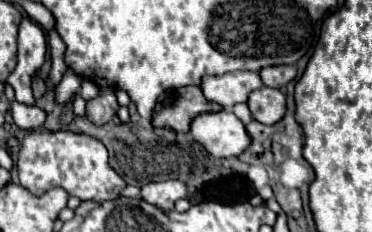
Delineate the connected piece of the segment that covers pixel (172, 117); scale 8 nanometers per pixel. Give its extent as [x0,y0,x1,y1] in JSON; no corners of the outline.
[153,86,221,132]

